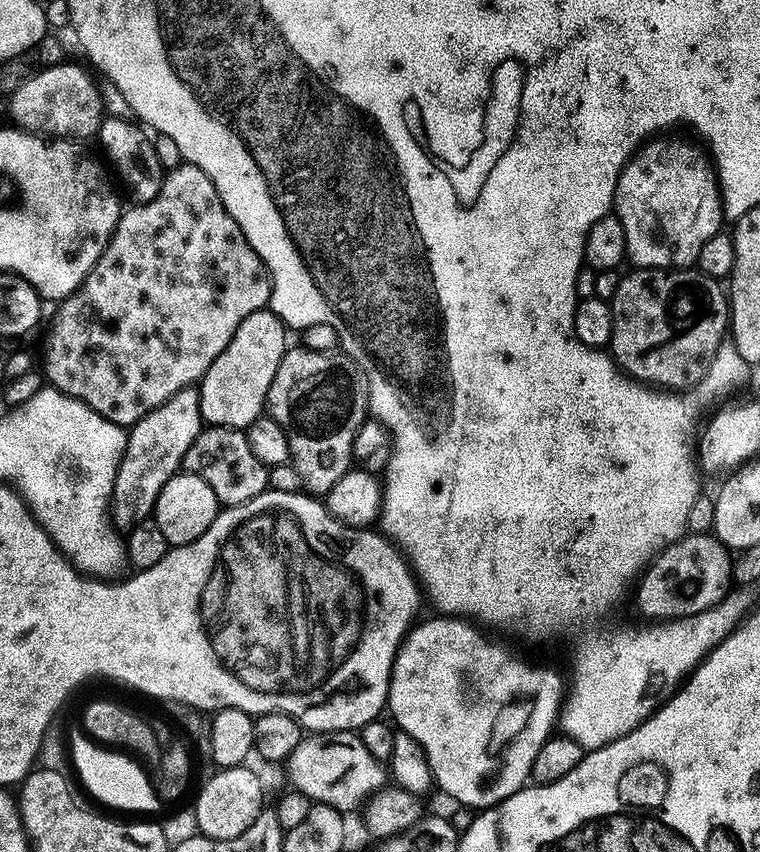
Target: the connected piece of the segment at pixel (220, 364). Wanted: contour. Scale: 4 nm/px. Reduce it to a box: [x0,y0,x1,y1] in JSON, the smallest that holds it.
[202,306,286,426]

